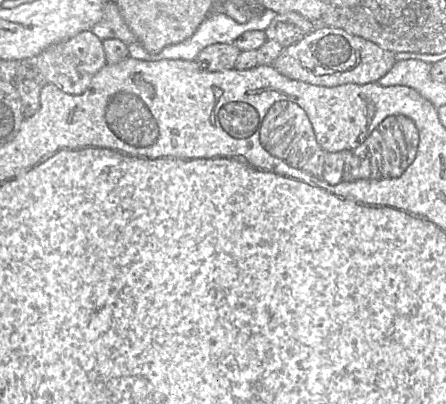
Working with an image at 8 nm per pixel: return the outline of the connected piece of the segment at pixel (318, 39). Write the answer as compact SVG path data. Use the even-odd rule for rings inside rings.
M316 26L298 42L284 47L272 66L289 79L324 87L377 82L396 62L395 54L378 45L329 26Z

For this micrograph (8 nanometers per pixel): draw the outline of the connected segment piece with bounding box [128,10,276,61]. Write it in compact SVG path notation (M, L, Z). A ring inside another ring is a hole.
M266 10L265 13L259 18L249 19L246 23L237 23L223 12L212 12L203 20L203 22L199 25L197 30L190 38L180 43L168 45L157 54L151 54L146 51L139 41L135 41L129 44L128 50L130 56L133 58L146 61L162 59L195 60L200 51L202 51L207 46L218 43L233 43L242 33L247 31L265 31L275 16L275 12Z

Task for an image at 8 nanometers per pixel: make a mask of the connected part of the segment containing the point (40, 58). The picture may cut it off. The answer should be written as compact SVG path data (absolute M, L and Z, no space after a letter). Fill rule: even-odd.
M91 30L48 47L35 58L42 82L54 84L63 92L79 95L89 86L92 77L107 64L103 42Z

